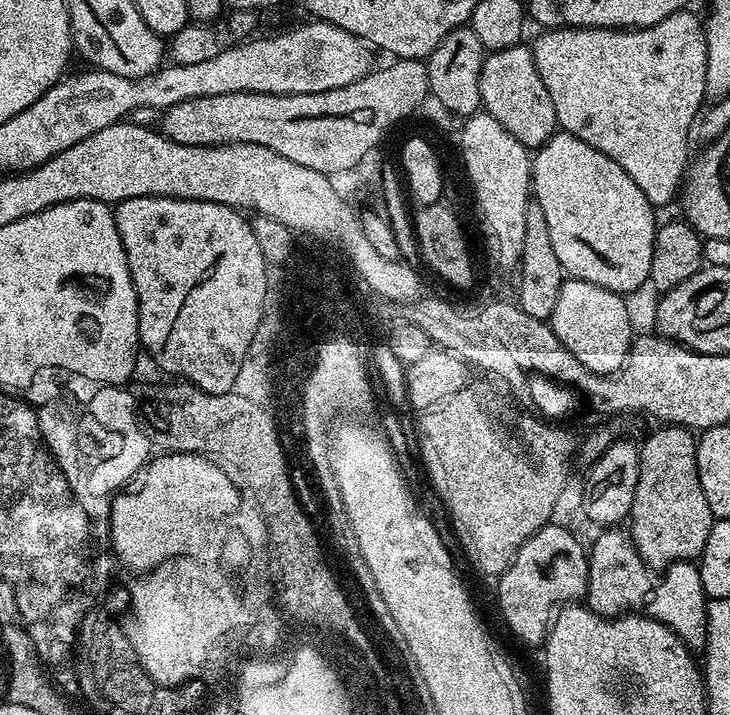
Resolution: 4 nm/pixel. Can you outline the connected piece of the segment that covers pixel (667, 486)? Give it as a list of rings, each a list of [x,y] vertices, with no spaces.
[[[660,426],[657,432],[649,434],[645,444],[639,445],[638,490],[634,490],[630,535],[636,553],[643,558],[649,569],[667,570],[671,564],[695,561],[706,546],[706,538],[710,538],[714,517],[706,502],[706,494],[702,494],[702,482],[698,478],[696,442],[697,437],[686,427]]]

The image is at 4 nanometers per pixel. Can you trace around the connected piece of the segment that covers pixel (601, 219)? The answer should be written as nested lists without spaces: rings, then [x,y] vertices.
[[[563,130],[557,131],[556,135],[548,139],[548,143],[539,148],[532,160],[532,192],[535,203],[540,204],[542,214],[546,214],[546,226],[550,226],[550,246],[554,246],[554,254],[558,254],[558,262],[571,279],[585,280],[594,286],[602,286],[606,290],[621,294],[629,294],[628,292],[634,291],[635,288],[649,283],[650,258],[654,254],[654,238],[656,237],[658,219],[656,220],[655,214],[652,213],[655,212],[654,206],[646,198],[646,194],[642,194],[642,190],[638,190],[638,182],[634,182],[634,178],[630,178],[630,174],[626,174],[626,170],[622,170],[622,166],[618,166],[618,162],[614,162],[594,146],[582,142],[577,136],[572,136]]]

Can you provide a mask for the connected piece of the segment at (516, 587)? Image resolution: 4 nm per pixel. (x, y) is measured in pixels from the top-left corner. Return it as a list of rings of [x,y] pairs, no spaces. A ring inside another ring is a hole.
[[[549,522],[520,547],[512,565],[500,573],[500,612],[514,635],[537,641],[545,635],[544,600],[568,606],[587,597],[588,557],[576,539],[575,533]]]

